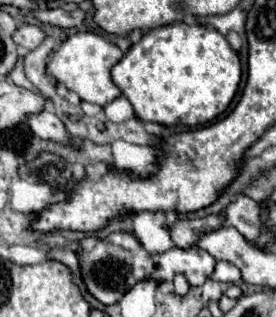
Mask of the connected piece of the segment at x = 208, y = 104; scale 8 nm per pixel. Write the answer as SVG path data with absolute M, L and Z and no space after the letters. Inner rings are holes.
M164 25L152 29L142 35L142 39L124 53L124 57L112 67L112 81L122 91L122 95L132 103L134 113L142 121L160 123L166 127L174 125L204 125L224 113L234 99L238 85L242 79L242 67L236 51L230 47L226 37L216 29L208 29L204 25Z

